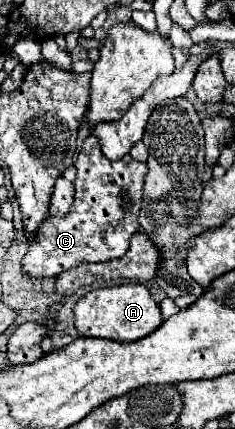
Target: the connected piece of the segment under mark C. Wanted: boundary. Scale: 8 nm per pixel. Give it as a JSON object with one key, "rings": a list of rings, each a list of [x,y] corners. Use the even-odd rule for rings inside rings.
{"rings":[[[89,135],[83,143],[83,149],[75,161],[77,179],[75,179],[75,203],[67,217],[49,217],[43,221],[37,239],[29,245],[23,257],[23,275],[29,279],[57,277],[63,271],[69,271],[81,263],[101,263],[119,259],[127,253],[133,233],[139,229],[137,217],[141,209],[143,179],[147,173],[147,163],[135,161],[131,155],[123,159],[109,161],[101,153],[101,145],[95,135]],[[127,191],[131,199],[131,211],[121,209],[121,193]]]}

